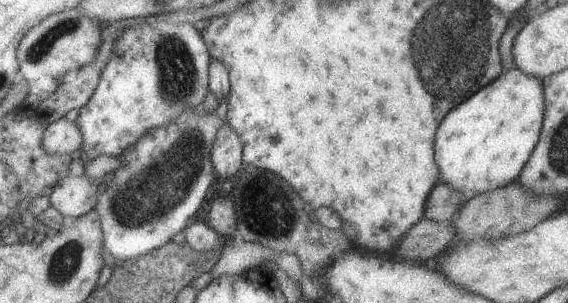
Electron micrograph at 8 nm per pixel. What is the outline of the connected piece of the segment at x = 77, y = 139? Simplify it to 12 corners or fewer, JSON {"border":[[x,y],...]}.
{"border":[[77,122],[49,124],[43,149],[51,155],[72,155],[83,147]]}

